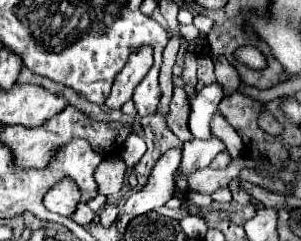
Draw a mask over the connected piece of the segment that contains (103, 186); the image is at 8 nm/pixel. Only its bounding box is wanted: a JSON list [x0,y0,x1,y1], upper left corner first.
[94,159,126,195]

